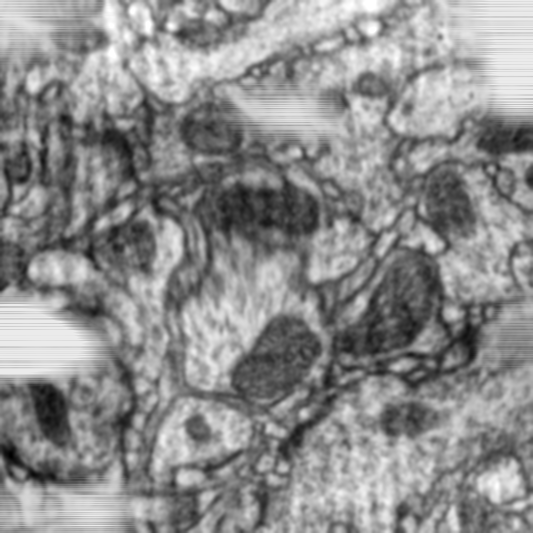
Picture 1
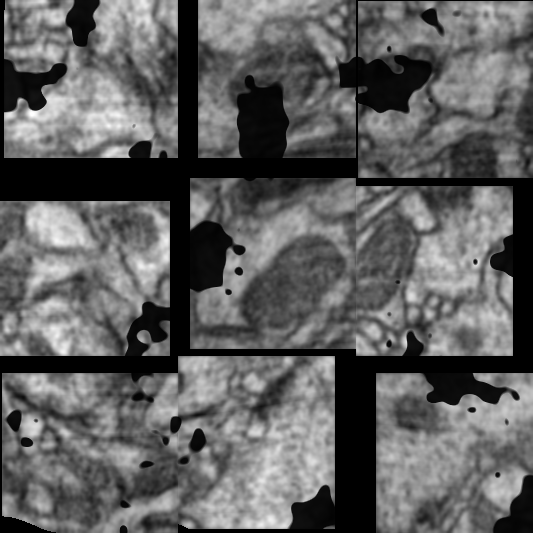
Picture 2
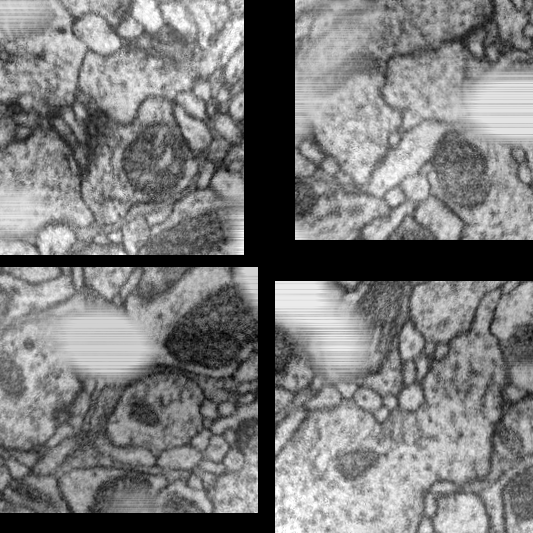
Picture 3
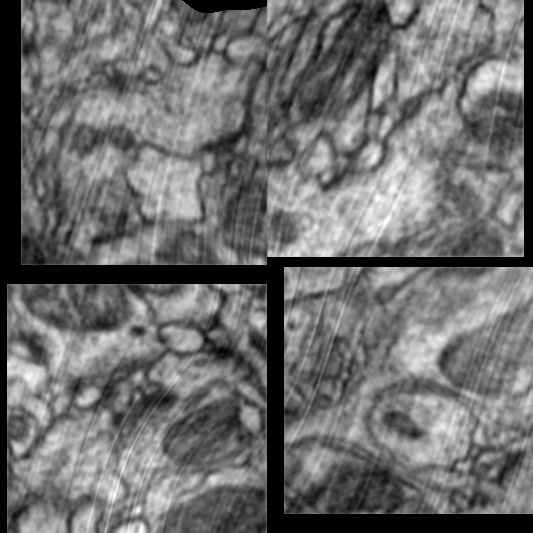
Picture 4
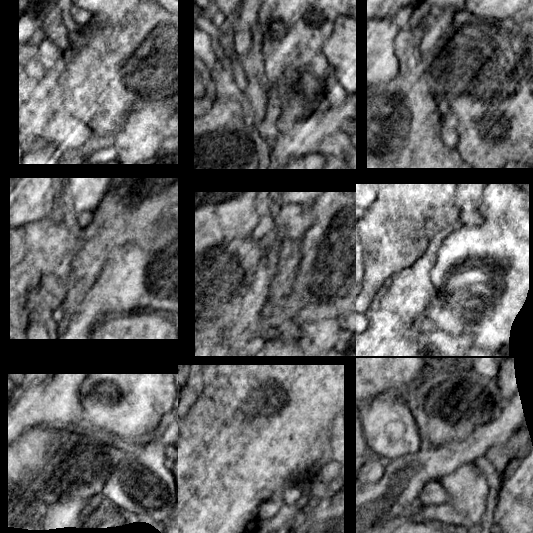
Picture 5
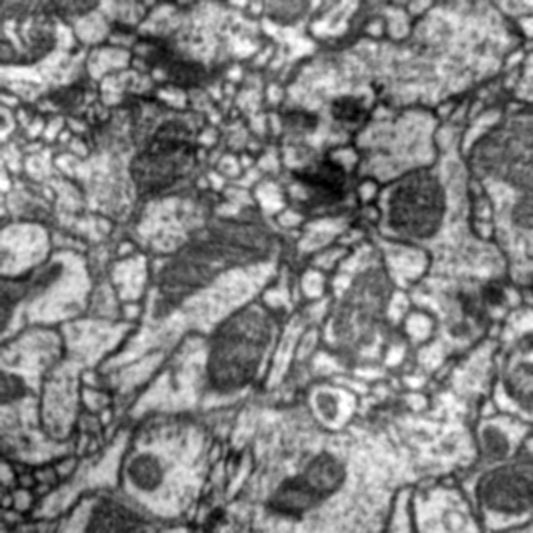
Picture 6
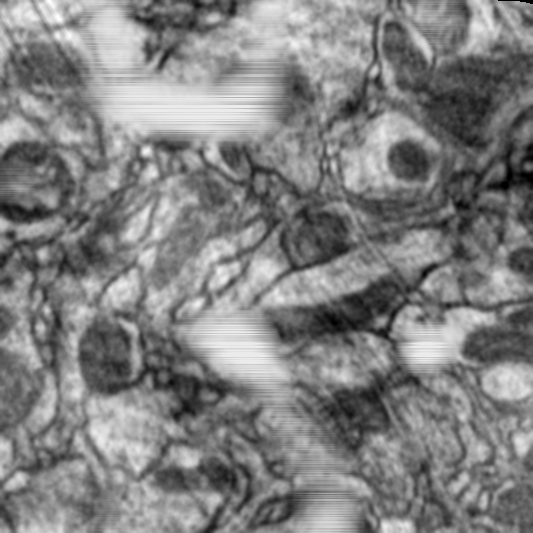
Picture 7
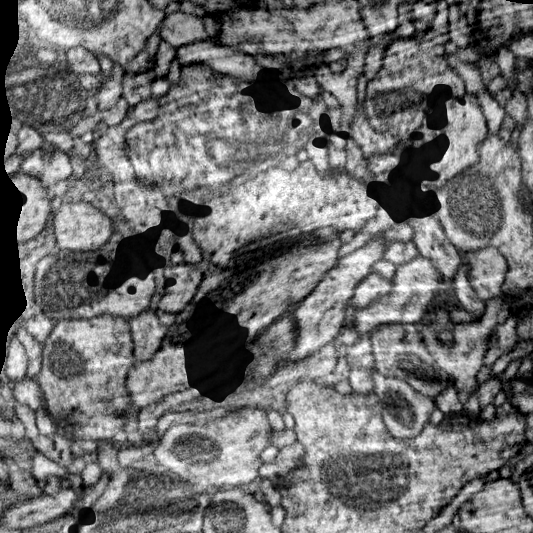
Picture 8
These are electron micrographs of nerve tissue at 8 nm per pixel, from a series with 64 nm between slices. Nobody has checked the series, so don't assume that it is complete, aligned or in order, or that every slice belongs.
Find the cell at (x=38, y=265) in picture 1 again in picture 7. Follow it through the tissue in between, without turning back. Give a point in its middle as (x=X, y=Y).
(x=507, y=381)

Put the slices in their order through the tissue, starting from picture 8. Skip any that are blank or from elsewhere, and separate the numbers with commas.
8, 7, 6, 5, 4, 3, 2, 1

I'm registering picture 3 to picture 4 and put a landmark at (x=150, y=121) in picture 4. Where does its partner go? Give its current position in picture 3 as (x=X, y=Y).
(x=391, y=32)

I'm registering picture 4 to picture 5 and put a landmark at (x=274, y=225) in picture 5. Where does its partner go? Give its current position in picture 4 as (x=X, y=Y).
(x=293, y=19)

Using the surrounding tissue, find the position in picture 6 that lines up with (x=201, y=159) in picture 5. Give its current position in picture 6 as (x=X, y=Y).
(x=224, y=244)

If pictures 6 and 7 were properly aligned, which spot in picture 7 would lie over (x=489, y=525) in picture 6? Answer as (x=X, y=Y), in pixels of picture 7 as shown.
(x=80, y=29)

